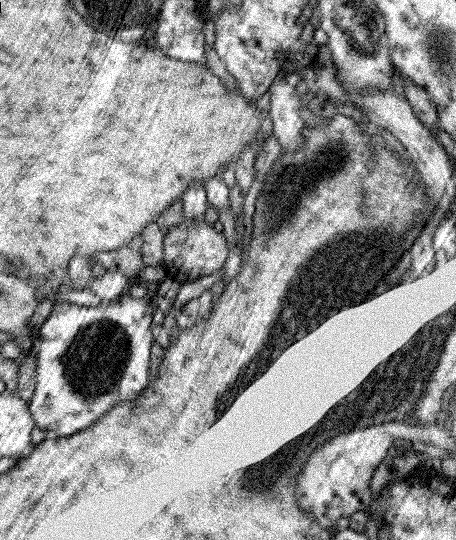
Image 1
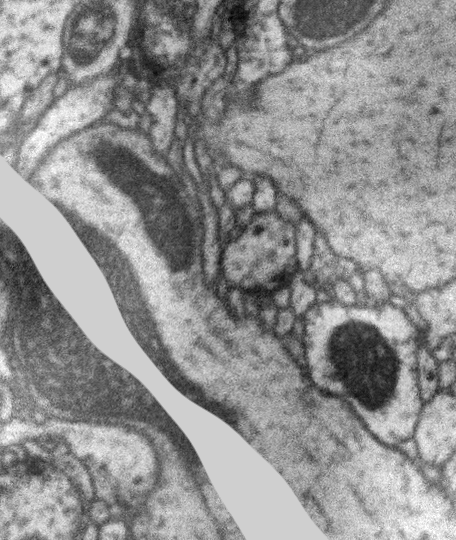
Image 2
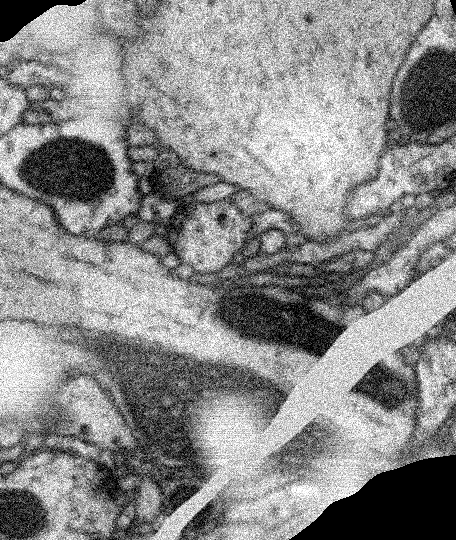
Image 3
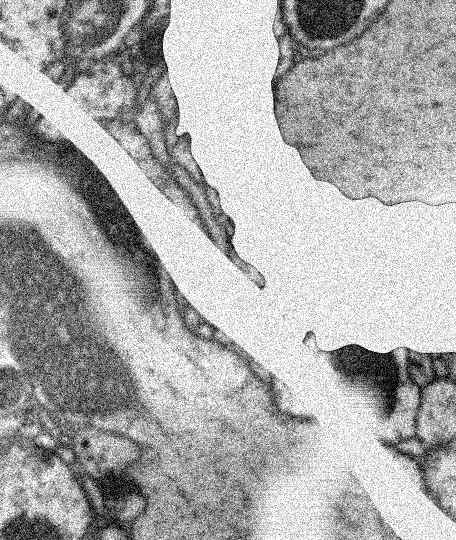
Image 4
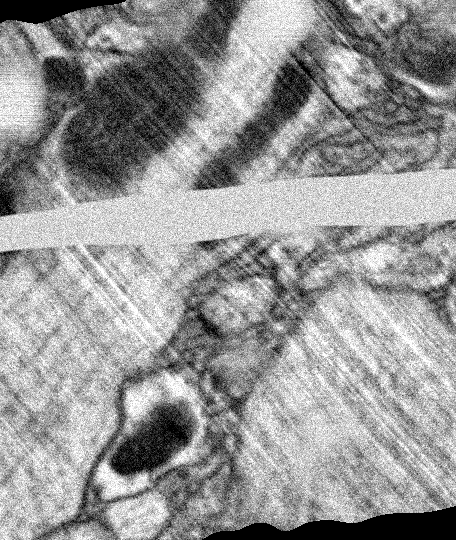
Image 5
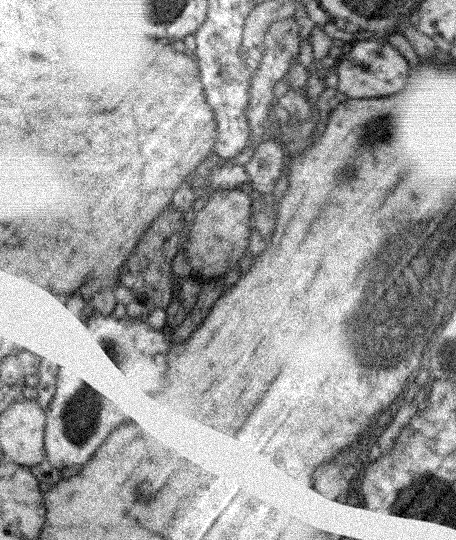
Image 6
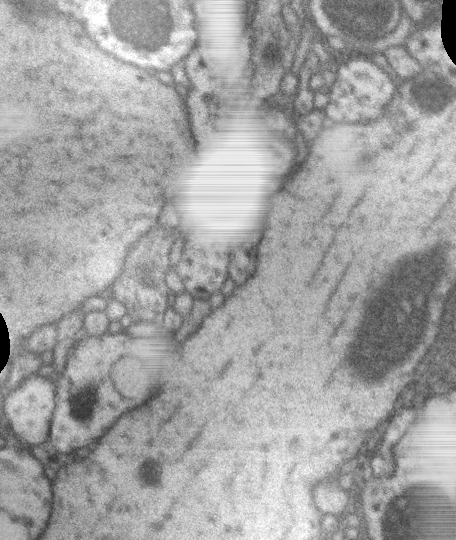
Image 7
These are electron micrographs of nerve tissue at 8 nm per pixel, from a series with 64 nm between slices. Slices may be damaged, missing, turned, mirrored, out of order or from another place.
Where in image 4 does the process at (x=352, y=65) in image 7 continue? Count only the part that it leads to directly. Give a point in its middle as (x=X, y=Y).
(x=102, y=92)

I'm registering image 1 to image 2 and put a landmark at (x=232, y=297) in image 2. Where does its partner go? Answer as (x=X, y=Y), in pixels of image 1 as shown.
(x=214, y=283)

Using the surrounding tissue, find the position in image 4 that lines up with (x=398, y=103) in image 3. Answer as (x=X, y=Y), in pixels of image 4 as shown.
(x=332, y=38)

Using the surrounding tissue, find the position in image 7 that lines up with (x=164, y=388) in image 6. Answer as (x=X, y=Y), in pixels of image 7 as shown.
(x=160, y=396)

